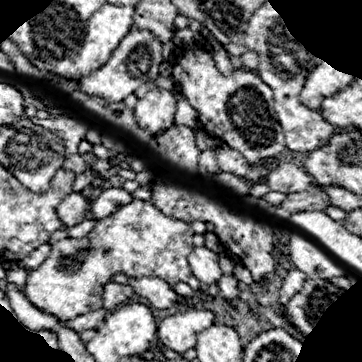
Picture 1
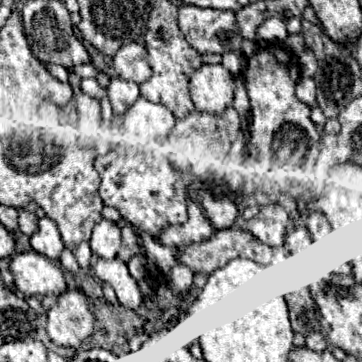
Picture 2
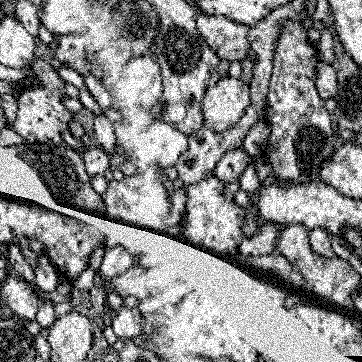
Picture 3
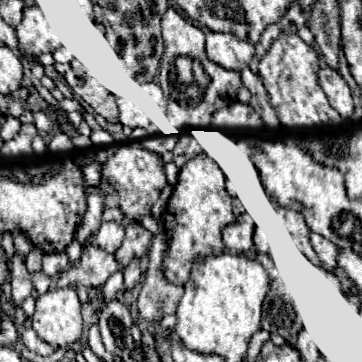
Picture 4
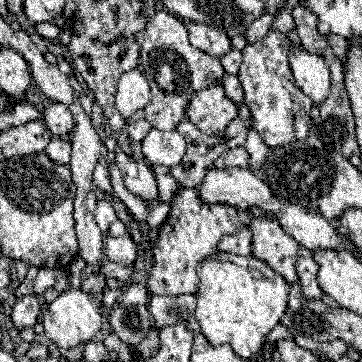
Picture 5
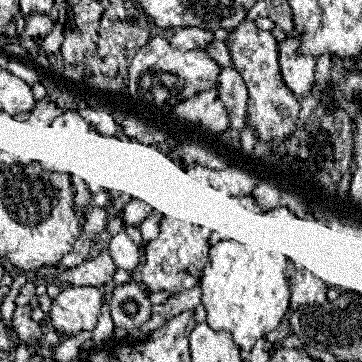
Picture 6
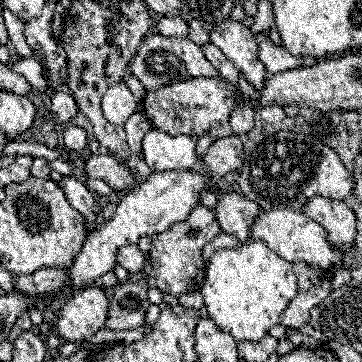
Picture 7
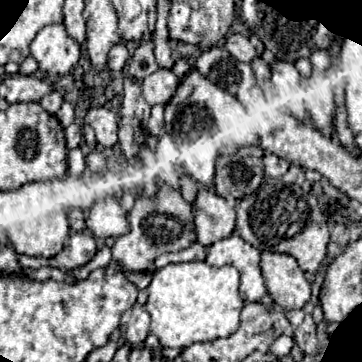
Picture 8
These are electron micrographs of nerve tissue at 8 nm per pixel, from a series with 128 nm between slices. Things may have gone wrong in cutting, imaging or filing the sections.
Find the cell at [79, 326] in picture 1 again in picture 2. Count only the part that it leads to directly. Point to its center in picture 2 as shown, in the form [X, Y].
[9, 216]

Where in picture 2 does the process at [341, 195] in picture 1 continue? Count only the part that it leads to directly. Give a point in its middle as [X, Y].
[315, 341]

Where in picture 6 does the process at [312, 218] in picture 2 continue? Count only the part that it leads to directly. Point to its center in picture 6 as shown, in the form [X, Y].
[305, 291]

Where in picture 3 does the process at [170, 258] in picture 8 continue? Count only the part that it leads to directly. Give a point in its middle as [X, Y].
[263, 243]

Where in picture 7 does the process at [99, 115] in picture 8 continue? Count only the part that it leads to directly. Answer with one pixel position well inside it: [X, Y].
[118, 175]

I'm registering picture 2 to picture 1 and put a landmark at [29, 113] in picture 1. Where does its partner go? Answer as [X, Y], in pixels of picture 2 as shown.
[71, 10]

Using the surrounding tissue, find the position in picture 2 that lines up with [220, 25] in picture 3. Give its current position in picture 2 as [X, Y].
[196, 11]

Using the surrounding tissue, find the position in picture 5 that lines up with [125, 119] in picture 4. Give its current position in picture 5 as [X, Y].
[127, 102]

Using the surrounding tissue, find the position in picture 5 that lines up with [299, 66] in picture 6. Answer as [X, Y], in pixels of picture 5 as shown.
[302, 63]

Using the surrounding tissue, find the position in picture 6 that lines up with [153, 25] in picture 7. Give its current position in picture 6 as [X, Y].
[150, 41]

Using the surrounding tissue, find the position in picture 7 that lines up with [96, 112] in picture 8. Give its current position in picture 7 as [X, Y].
[78, 160]

